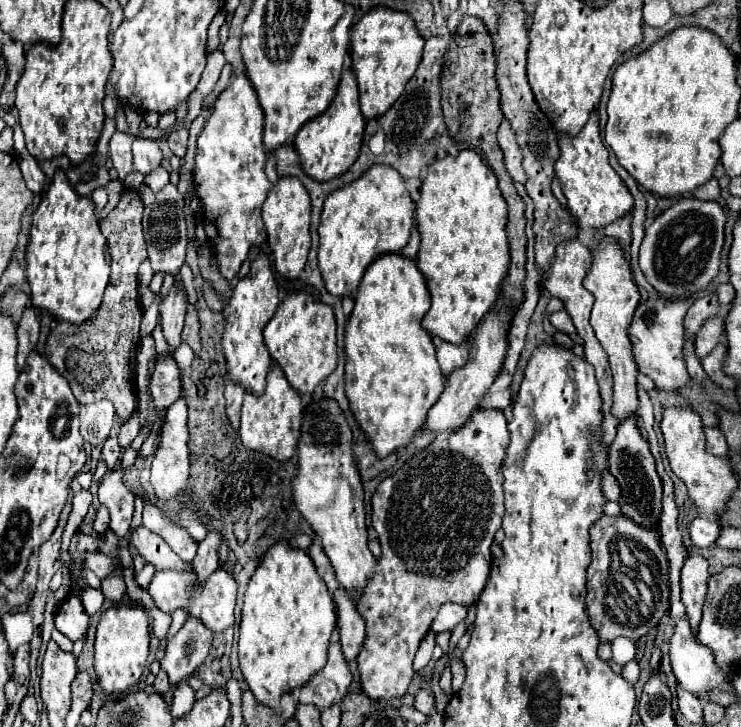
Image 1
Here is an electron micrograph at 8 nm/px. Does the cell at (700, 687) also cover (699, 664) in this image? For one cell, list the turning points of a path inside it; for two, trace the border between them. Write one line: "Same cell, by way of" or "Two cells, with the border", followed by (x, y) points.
Same cell, by way of (699, 676)

